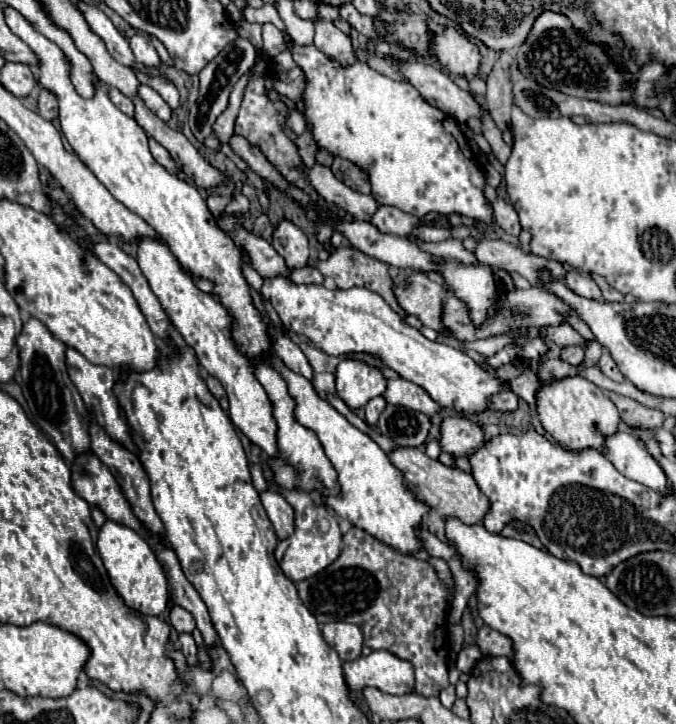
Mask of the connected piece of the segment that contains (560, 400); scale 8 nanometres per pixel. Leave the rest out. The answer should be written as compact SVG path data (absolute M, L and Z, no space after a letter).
M581 376L565 378L561 382L545 386L537 394L537 412L547 434L553 436L559 446L573 452L593 448L605 454L603 436L611 436L611 432L619 432L621 428L621 418L615 404L603 394L601 388Z

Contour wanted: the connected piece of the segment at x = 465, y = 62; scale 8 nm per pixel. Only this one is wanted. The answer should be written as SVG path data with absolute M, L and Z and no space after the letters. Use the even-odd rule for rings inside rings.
M455 28L441 30L433 36L433 56L441 64L443 70L473 78L477 76L477 66L481 60L481 54L475 44L471 44L465 36L461 36Z

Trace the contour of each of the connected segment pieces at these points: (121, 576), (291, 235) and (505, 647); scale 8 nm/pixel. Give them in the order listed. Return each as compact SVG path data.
M107 520L103 524L103 528L99 530L97 550L103 558L105 570L109 574L109 580L111 580L115 592L119 592L119 596L123 598L127 608L139 612L141 616L159 616L167 610L167 604L169 604L167 576L155 556L155 552L151 550L147 540L143 540L143 536L139 536L135 530L131 530L127 526Z
M283 220L273 232L273 248L283 256L287 268L305 268L309 260L307 236L291 222Z
M481 626L479 634L477 634L477 646L481 648L483 654L489 656L507 656L513 658L515 648L513 648L513 640L509 636L503 636L501 632L495 632L489 626Z

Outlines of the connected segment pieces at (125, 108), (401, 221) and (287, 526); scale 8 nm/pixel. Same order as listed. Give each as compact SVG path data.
M109 88L109 98L121 112L125 112L127 116L133 116L133 102L125 94L121 94L117 88Z
M379 206L379 210L371 218L371 224L385 234L395 234L395 236L411 234L411 214L405 214L393 206Z
M271 490L261 492L261 502L263 502L265 510L267 510L269 520L275 526L277 538L285 540L287 536L291 536L291 532L295 532L295 512L293 512L293 506L283 496L279 496L277 492L271 492Z

